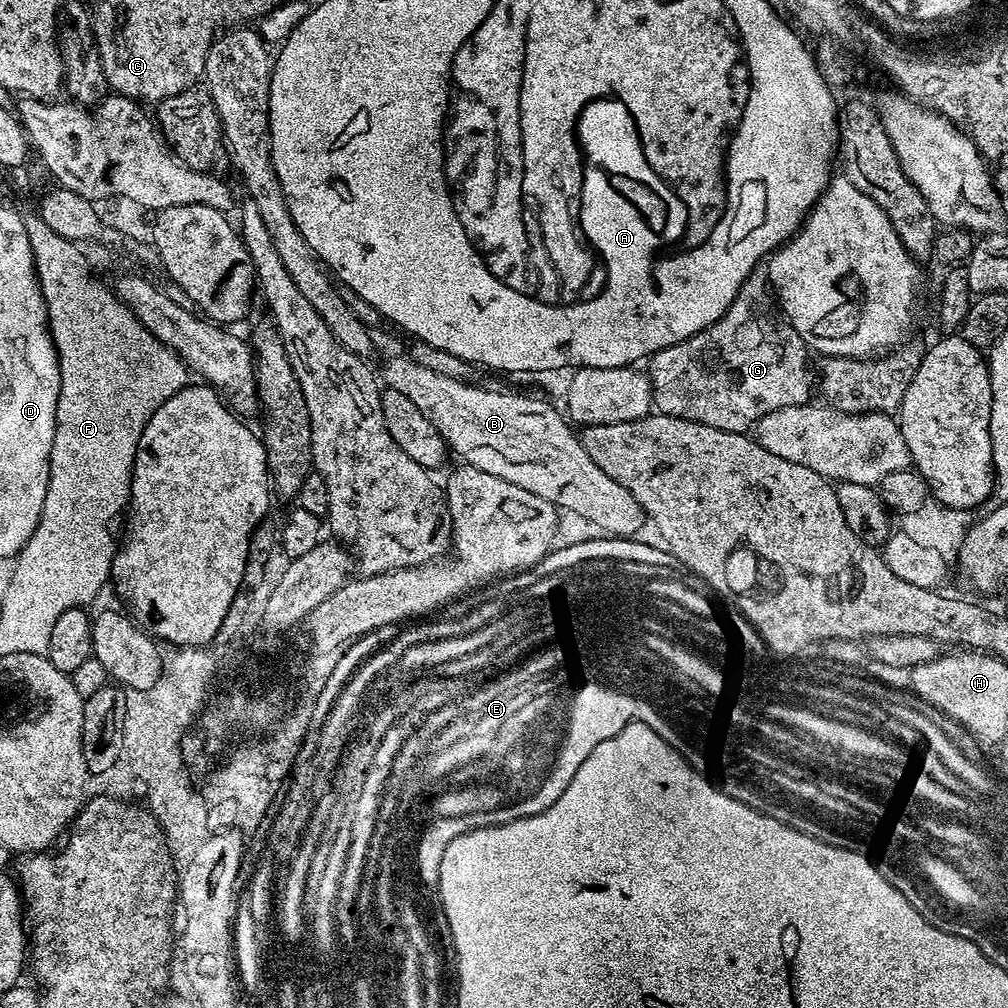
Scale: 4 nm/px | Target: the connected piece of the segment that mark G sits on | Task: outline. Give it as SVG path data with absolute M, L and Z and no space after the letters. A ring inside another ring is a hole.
M758 266L750 275L748 275L746 282L742 282L742 286L738 290L738 294L734 298L732 305L729 306L710 326L706 326L698 334L694 334L690 338L686 338L674 346L666 346L662 350L655 352L647 361L648 368L646 367L646 375L648 381L652 383L652 402L655 411L659 413L659 415L686 418L687 420L693 420L694 422L705 424L706 426L714 426L718 430L726 430L727 432L747 433L749 430L755 429L756 423L766 414L770 414L774 410L782 410L786 406L807 404L813 399L814 368L811 368L811 366L808 365L808 356L810 357L808 345L805 344L802 337L798 334L798 330L794 330L789 326L778 307L778 301L772 290L772 283L768 281L767 267Z

